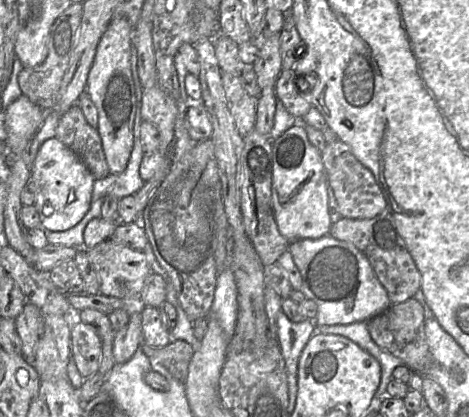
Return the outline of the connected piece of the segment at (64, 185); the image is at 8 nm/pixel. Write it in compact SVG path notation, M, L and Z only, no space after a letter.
M54 137L44 141L32 163L30 179L26 184L34 194L34 206L40 216L40 226L49 231L66 231L74 227L90 209L95 180L82 160L60 140Z

